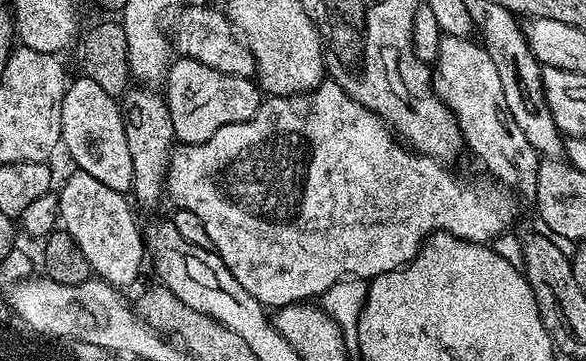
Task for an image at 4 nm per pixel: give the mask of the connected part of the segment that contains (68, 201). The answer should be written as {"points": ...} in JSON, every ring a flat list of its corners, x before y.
{"points":[[74,170,56,193,61,227,80,246,90,263,91,273,119,290,125,289,125,284,137,278,142,260,144,264,144,232,134,221,131,201,123,193,104,186,104,182,81,170]]}

